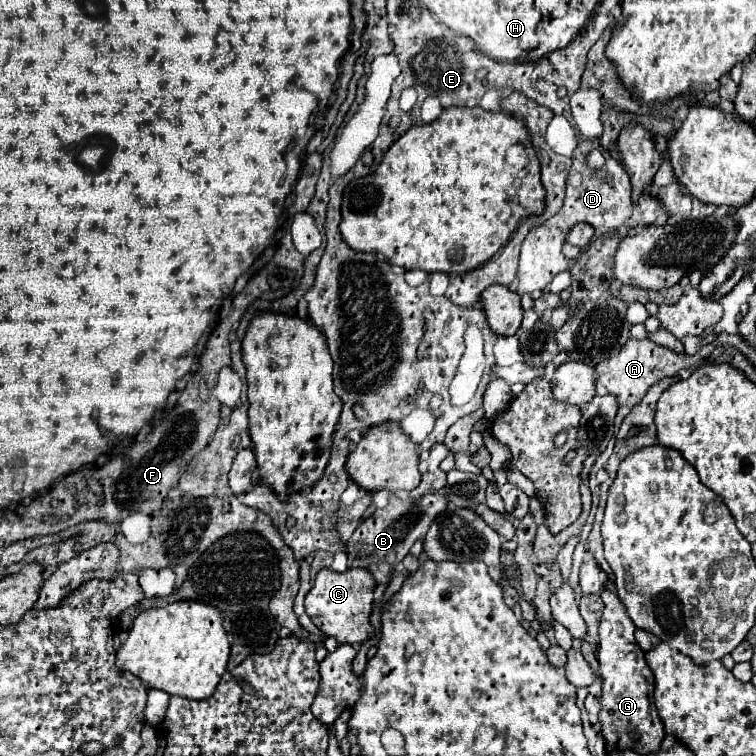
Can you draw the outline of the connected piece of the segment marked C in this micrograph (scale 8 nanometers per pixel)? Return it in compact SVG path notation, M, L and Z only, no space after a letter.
M351 568L343 574L321 570L315 578L313 588L305 596L305 610L313 624L327 636L335 638L339 644L361 644L373 636L373 626L369 618L373 610L375 586L375 578L369 574L369 570Z

